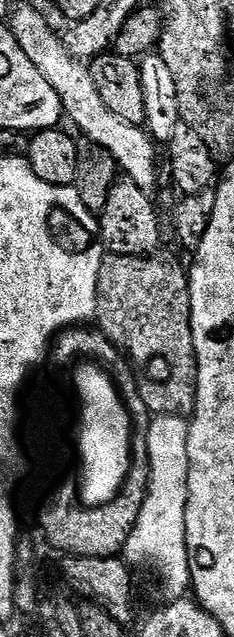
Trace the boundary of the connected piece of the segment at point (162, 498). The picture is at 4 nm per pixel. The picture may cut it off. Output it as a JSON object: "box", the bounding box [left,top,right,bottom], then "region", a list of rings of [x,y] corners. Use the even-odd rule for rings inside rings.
{"box":[122,416,192,601],"region":[[[153,416],[144,433],[144,453],[148,456],[148,481],[141,514],[126,539],[122,552],[129,566],[145,565],[156,573],[164,601],[181,600],[192,588],[186,547],[186,495],[188,494],[188,421],[183,416]]]}

